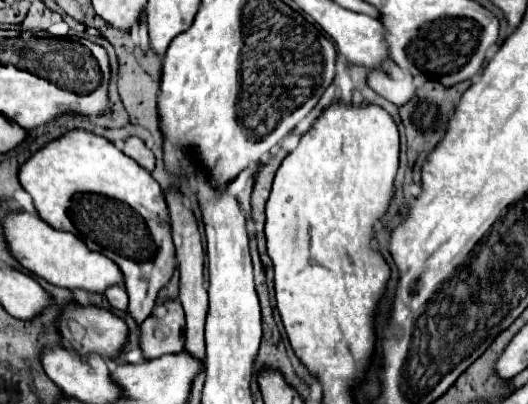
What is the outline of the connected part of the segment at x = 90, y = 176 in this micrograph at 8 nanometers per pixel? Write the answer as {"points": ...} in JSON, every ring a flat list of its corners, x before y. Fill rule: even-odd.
{"points":[[72,129,26,159,18,169,18,181,32,197,40,219,74,233,90,251,106,255,120,267,130,299,126,313,136,325,142,325,156,303,158,291,170,281,176,261,168,207,152,175,134,165,106,137],[118,201,130,209,118,209]]}

